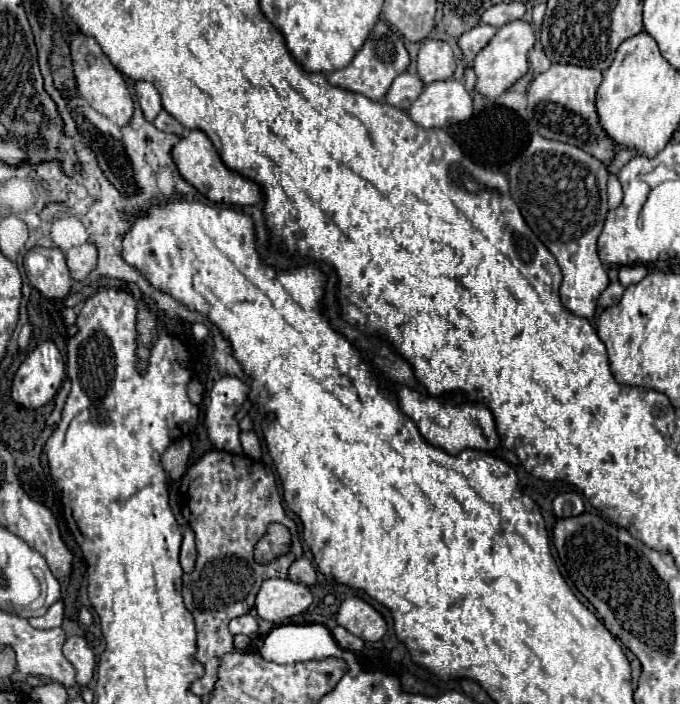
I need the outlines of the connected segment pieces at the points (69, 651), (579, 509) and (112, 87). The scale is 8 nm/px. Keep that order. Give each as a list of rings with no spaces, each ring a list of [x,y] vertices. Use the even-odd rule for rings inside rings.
[[[70,636],[64,644],[64,656],[76,668],[76,684],[88,686],[94,676],[96,658],[94,658],[94,652],[88,648],[86,640],[80,636]]]
[[[564,492],[554,498],[554,514],[556,518],[578,516],[584,512],[584,502],[578,492]]]
[[[74,34],[70,42],[70,52],[74,58],[74,76],[78,80],[78,90],[84,96],[84,100],[102,116],[112,120],[116,126],[126,126],[132,120],[134,114],[134,100],[132,94],[128,92],[128,86],[122,78],[122,74],[110,64],[108,56],[100,50],[98,42],[92,36],[84,34]]]

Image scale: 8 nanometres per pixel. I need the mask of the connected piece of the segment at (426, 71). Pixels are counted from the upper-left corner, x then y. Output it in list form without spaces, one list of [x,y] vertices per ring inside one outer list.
[[[424,40],[418,52],[418,76],[424,84],[436,80],[448,80],[454,74],[456,60],[448,42],[442,40]]]

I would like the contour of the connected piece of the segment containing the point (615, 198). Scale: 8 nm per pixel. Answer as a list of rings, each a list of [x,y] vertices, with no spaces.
[[[610,176],[610,180],[608,180],[608,208],[614,210],[614,208],[618,208],[620,202],[622,202],[620,182],[618,182],[616,176]]]

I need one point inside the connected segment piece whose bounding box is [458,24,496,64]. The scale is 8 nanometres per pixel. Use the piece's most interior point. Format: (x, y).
(471, 43)

